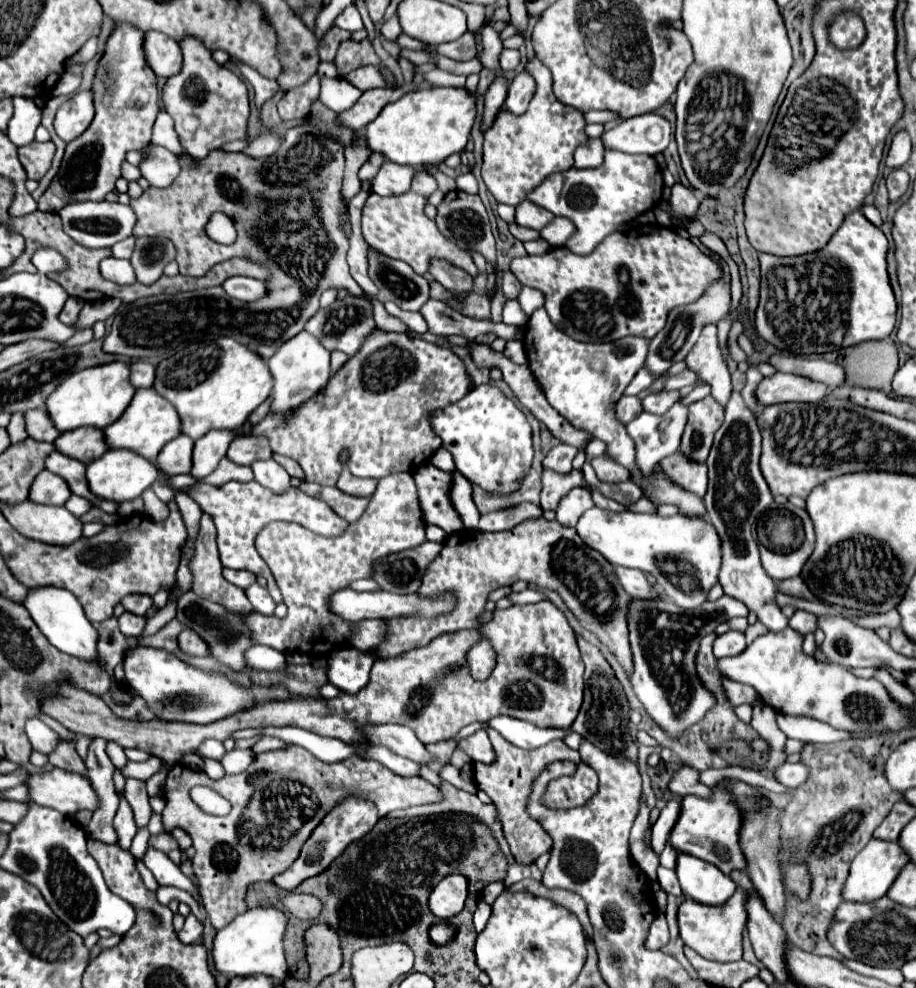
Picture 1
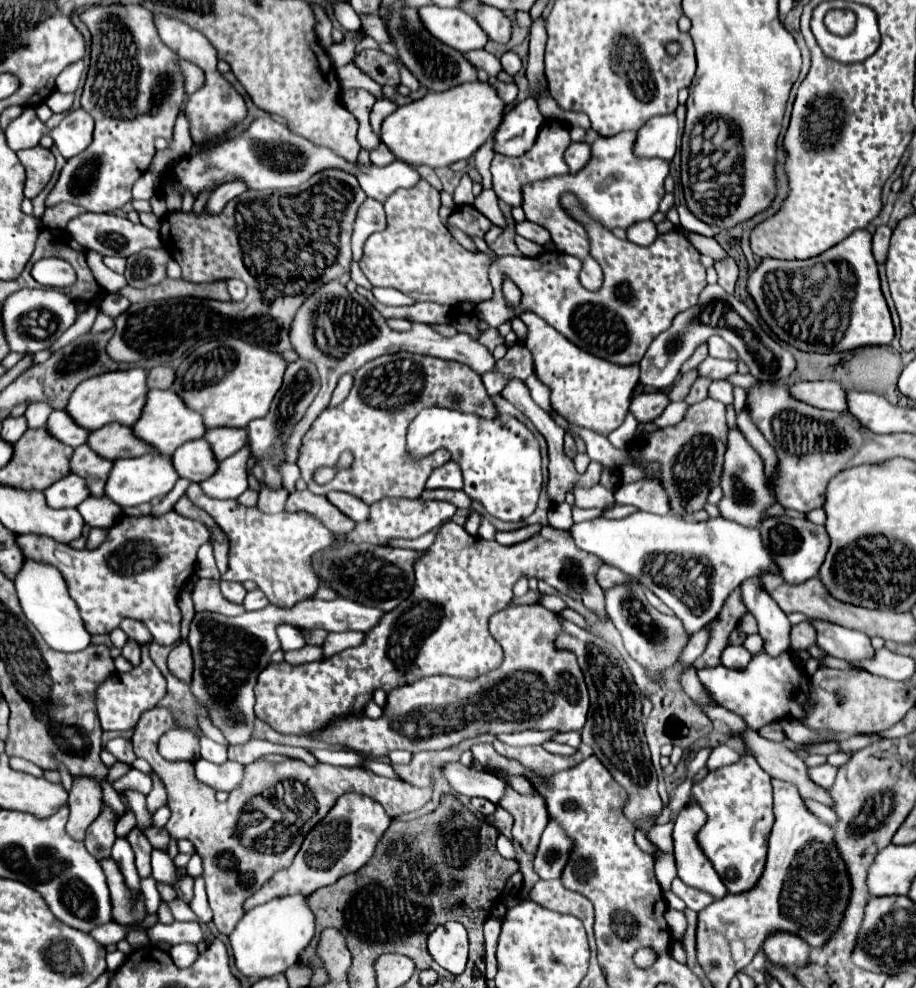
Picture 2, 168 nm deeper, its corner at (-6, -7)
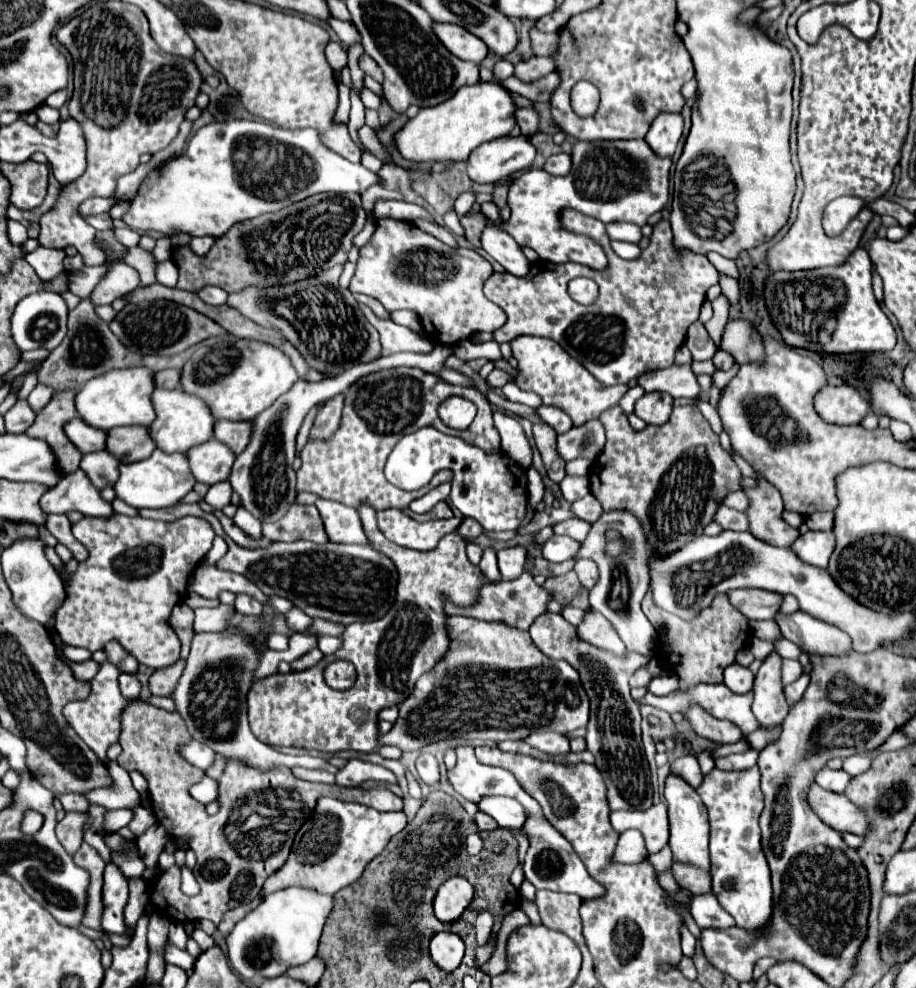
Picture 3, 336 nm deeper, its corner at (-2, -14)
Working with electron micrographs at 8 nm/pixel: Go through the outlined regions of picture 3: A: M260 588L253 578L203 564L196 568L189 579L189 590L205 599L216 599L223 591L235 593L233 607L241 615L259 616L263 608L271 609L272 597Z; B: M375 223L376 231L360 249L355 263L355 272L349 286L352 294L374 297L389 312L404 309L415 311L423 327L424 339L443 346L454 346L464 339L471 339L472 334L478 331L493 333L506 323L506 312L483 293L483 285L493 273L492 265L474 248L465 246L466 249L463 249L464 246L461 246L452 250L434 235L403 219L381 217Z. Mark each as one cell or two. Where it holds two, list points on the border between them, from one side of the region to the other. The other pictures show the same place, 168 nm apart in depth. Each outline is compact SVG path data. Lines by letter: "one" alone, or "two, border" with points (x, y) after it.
A: two, border (236, 594), (249, 594), (263, 607)
B: one

